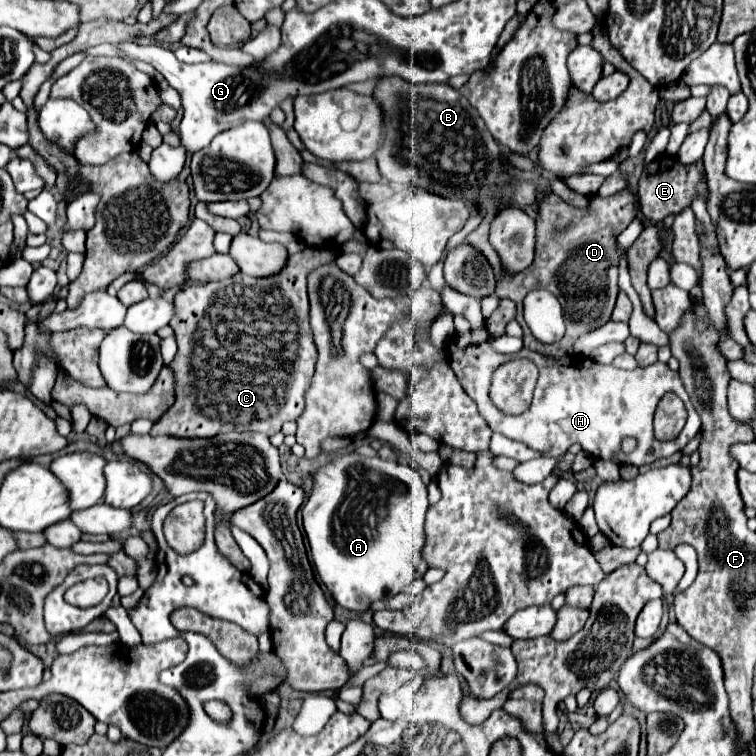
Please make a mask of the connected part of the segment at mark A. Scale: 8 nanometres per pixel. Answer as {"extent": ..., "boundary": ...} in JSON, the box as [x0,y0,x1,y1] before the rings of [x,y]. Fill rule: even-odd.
{"extent":[302,452,428,612],"boundary":[[[356,452],[334,456],[314,474],[314,492],[302,506],[302,524],[308,536],[314,568],[338,606],[354,612],[368,610],[368,604],[400,594],[414,578],[422,578],[428,564],[422,558],[424,516],[428,510],[428,492],[420,474],[400,462],[388,462],[378,456],[364,458]]]}

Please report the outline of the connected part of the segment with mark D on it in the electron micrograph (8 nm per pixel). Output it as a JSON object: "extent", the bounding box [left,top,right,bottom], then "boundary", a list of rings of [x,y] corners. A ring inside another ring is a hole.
{"extent":[466,190,638,356],"boundary":[[[630,190],[616,192],[608,198],[600,198],[596,194],[588,196],[588,210],[576,208],[564,202],[554,192],[548,192],[538,202],[536,214],[536,252],[534,262],[528,270],[518,274],[506,274],[502,270],[502,262],[498,252],[488,242],[488,228],[490,222],[484,220],[474,232],[468,234],[466,242],[478,248],[490,262],[494,276],[496,276],[496,294],[500,298],[510,298],[518,304],[516,320],[522,320],[522,300],[530,290],[546,288],[554,292],[564,308],[566,318],[566,334],[556,344],[538,344],[536,338],[526,330],[524,346],[534,352],[548,354],[548,356],[566,356],[572,354],[572,344],[584,332],[590,332],[610,320],[614,310],[614,302],[618,296],[618,254],[614,238],[636,218],[638,212],[638,196]]]}

